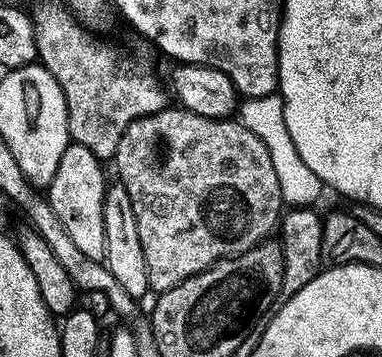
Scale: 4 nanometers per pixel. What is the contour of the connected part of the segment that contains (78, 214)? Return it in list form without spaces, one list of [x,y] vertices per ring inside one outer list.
[[[71,143],[61,155],[57,173],[46,190],[45,196],[50,201],[57,219],[65,223],[65,231],[73,238],[73,243],[89,259],[103,261],[105,255],[105,219],[103,218],[103,195],[107,192],[108,182],[103,181],[104,162],[89,151],[89,147]]]

